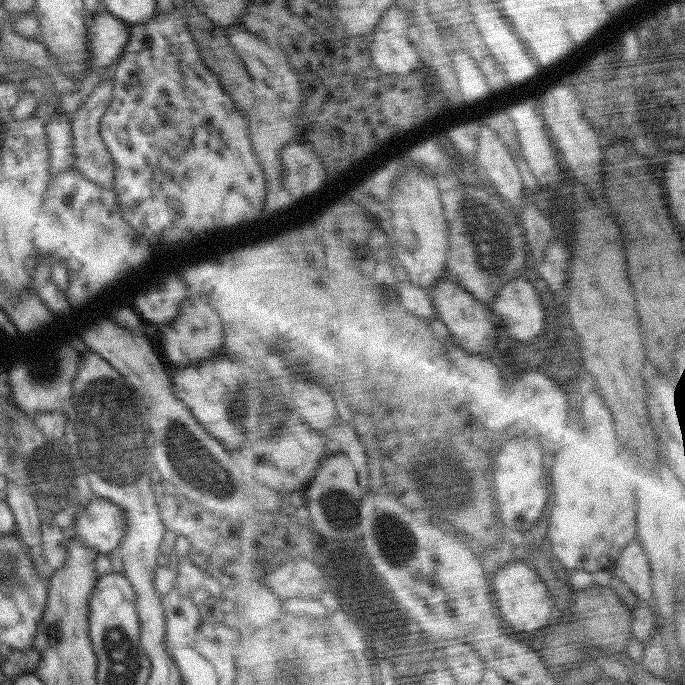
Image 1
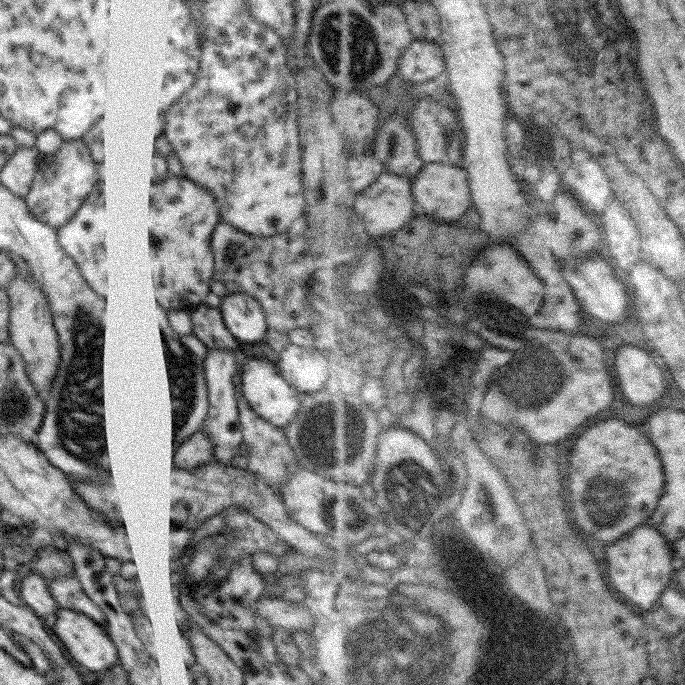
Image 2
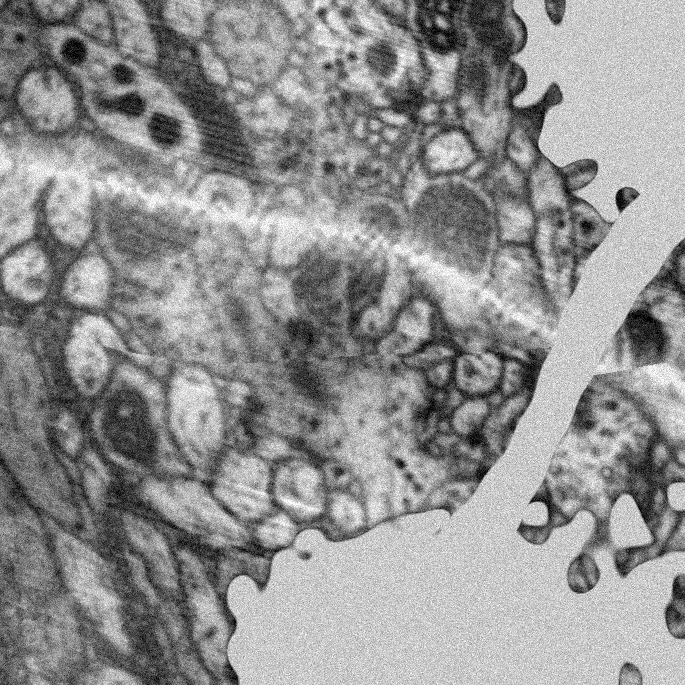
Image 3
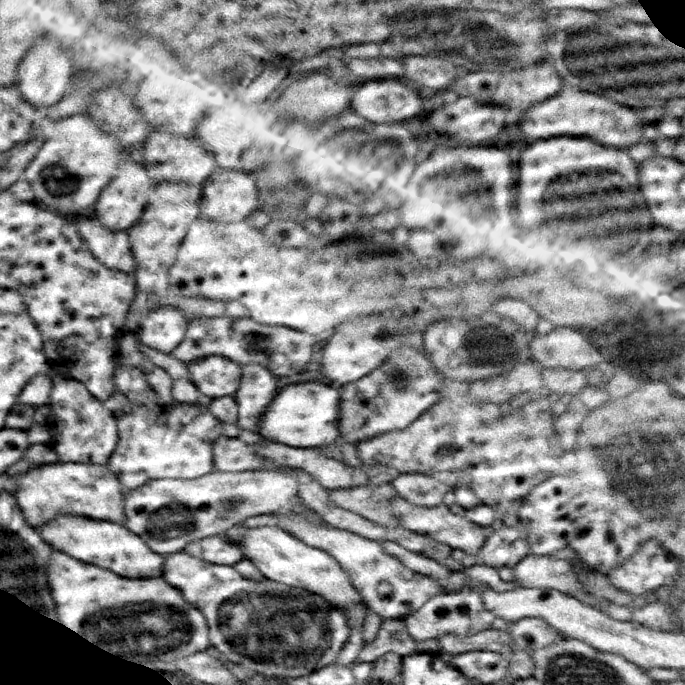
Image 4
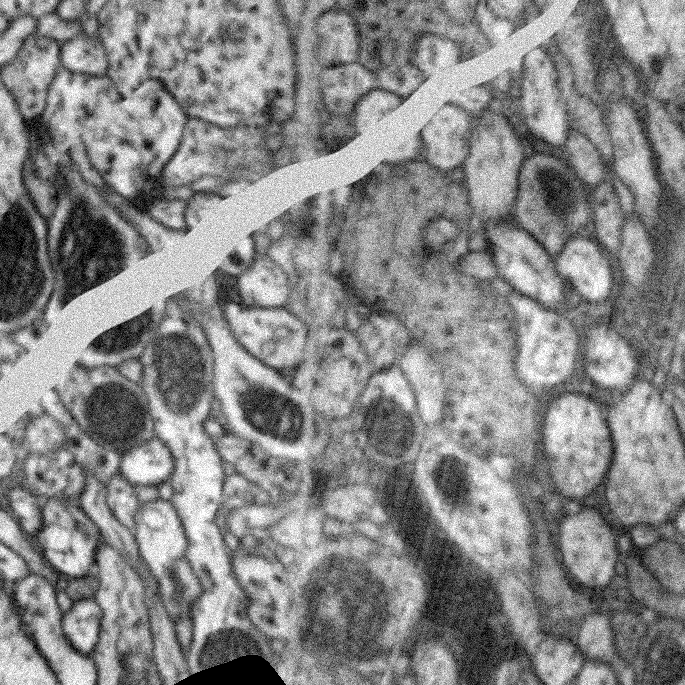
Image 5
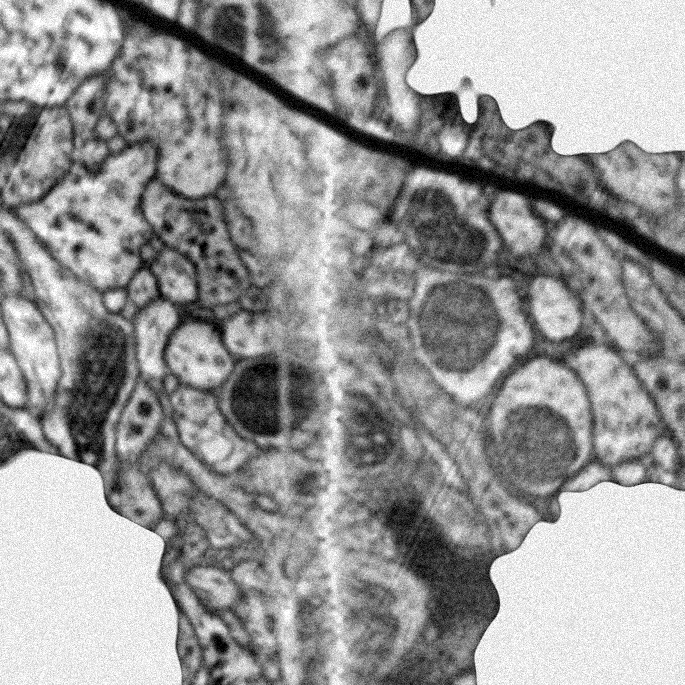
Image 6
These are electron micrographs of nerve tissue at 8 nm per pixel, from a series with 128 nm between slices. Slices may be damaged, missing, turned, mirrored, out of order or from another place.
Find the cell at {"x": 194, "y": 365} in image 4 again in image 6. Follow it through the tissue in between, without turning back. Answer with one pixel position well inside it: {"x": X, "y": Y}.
{"x": 177, "y": 277}

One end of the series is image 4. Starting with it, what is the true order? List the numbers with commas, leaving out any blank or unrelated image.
4, 6, 2, 5, 1, 3

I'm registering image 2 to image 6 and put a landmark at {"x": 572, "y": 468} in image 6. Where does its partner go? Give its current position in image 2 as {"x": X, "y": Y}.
{"x": 632, "y": 525}

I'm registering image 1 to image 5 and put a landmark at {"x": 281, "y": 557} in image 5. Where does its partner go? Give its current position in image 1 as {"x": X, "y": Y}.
{"x": 225, "y": 631}

